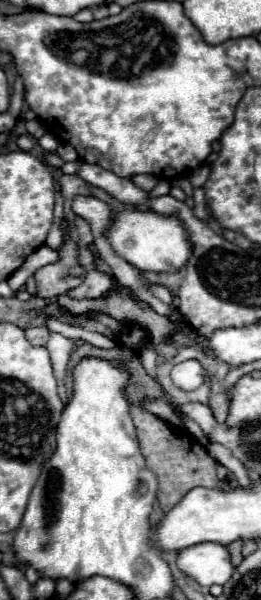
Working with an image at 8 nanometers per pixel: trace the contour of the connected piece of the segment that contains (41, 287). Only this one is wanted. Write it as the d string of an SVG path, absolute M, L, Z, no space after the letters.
M66 240L62 246L66 246L66 250L60 250L60 260L54 262L54 264L48 264L48 266L42 266L34 272L34 280L36 280L36 286L38 286L38 296L40 298L56 298L72 288L76 288L82 280L84 280L84 268L78 264L78 246L76 242L72 240Z

